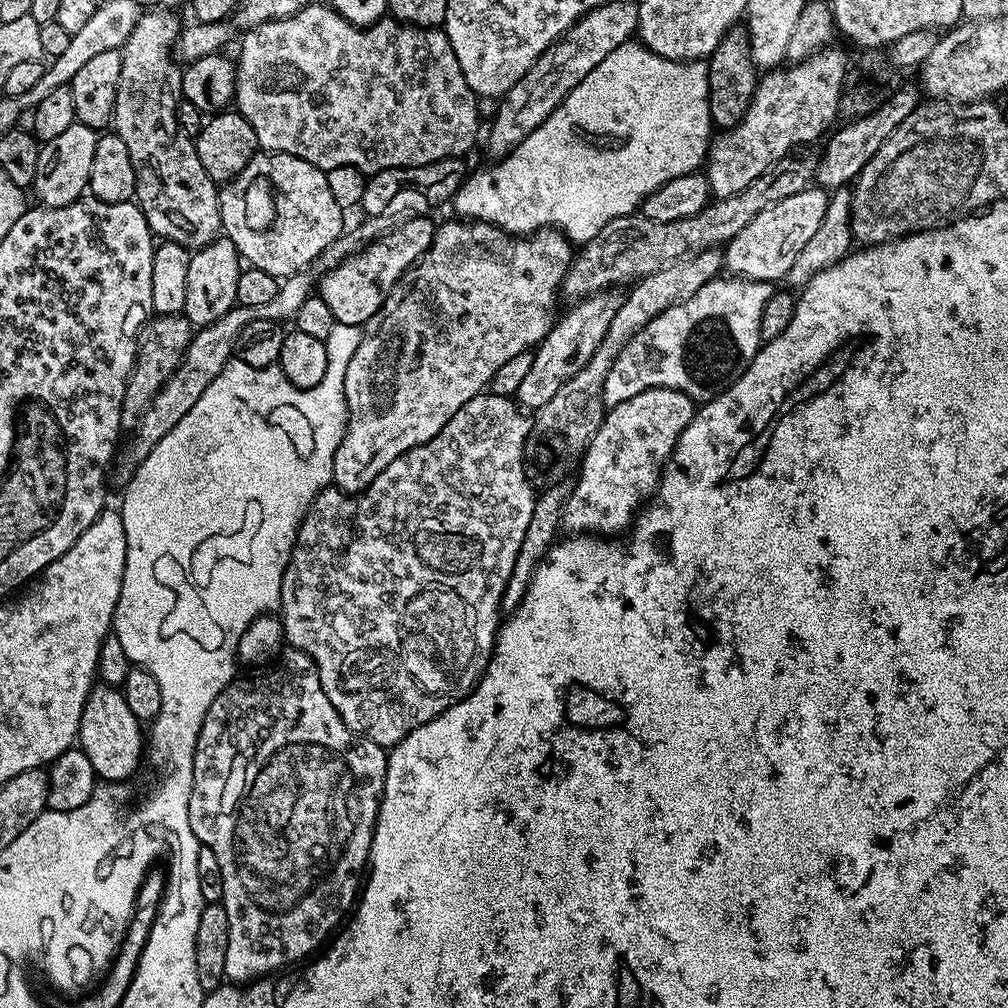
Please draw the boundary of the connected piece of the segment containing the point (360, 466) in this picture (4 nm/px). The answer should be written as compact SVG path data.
M451 219L437 227L427 250L404 271L386 302L362 325L358 350L346 366L348 425L332 467L332 484L342 492L364 491L394 458L430 442L466 402L491 385L502 362L535 349L558 319L556 295L561 295L564 275L574 259L574 248L562 233L544 226L530 236L514 236L481 220Z

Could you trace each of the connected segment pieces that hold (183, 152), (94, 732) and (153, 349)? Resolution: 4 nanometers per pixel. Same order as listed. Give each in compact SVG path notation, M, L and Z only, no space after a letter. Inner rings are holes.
M168 10L145 11L124 47L119 49L122 74L118 74L118 94L114 98L111 127L114 135L122 138L122 142L126 142L130 150L130 162L134 162L136 171L134 200L144 211L153 237L161 241L173 240L183 248L195 250L205 248L221 235L220 198L217 181L212 180L210 174L206 174L202 158L198 158L195 143L182 134L180 122L176 118L182 68L174 59L174 49L182 31L182 24L172 16L175 15Z
M96 686L93 687L92 693L86 698L86 702L84 703L84 709L82 710L82 722L80 723L80 734L78 737L78 746L84 753L86 754L86 758L90 758L90 766L94 766L94 770L96 771L97 777L101 781L104 782L116 782L112 780L128 780L132 775L136 772L136 767L140 764L140 756L142 760L142 753L146 748L146 736L142 731L140 733L140 728L142 728L141 721L137 720L134 716L133 711L130 710L130 707L126 704L126 698L124 697L123 691L120 688L110 688L107 686Z
M184 315L178 316L156 316L149 319L136 349L136 361L132 367L130 378L126 382L126 394L122 402L122 414L120 423L125 429L135 429L136 424L142 418L142 414L150 406L152 399L162 390L174 370L184 357L184 349L192 341L194 335L193 325L189 324Z

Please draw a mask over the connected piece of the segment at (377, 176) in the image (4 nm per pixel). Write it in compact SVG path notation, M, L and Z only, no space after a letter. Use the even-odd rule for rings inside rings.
M449 158L430 162L413 168L387 168L381 172L373 172L365 179L364 189L359 207L364 208L363 215L403 217L405 214L428 214L439 204L447 205L456 195L466 179L465 161L460 158ZM403 212L408 212L404 213Z

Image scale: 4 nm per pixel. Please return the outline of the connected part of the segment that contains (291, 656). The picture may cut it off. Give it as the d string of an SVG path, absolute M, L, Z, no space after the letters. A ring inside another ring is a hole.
M285 651L278 662L257 672L260 672L257 676L241 675L235 682L223 688L218 698L214 698L214 702L210 702L210 710L206 710L206 718L202 722L192 758L190 826L201 845L214 850L214 858L218 858L218 866L222 870L222 903L230 922L230 943L226 946L224 975L232 982L268 978L279 973L276 971L287 964L296 964L304 959L307 961L341 927L342 921L357 903L358 893L362 888L368 853L372 851L372 831L376 828L376 818L380 814L380 798L384 795L388 765L388 752L385 749L373 740L365 740L357 732L351 732L344 725L330 698L326 698L326 690L322 690L316 663L304 652Z

